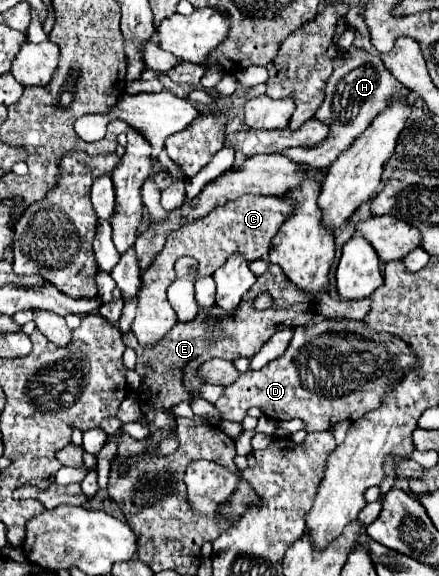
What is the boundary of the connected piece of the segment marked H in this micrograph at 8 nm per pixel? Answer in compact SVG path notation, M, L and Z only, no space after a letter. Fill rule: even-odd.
M358 47L340 49L334 59L334 73L326 83L324 103L316 113L316 119L324 121L330 127L330 135L320 145L300 147L300 149L290 147L280 151L280 155L288 157L292 163L300 165L302 169L328 169L332 161L344 149L348 149L348 145L352 145L352 141L368 127L368 121L372 121L372 117L380 113L380 109L388 107L388 97L392 93L408 95L410 91L404 85L400 85L400 81L396 81L392 73L388 73L380 57L374 57ZM342 81L344 81L344 89L342 89Z

